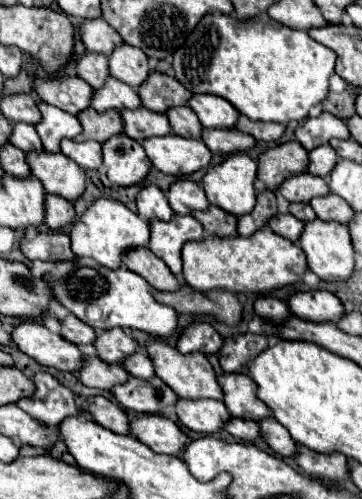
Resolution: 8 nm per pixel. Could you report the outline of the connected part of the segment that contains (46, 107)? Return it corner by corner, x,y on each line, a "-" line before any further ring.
40,102
38,108
42,112
42,120
36,124
36,132
42,140
44,150
60,152
58,146
62,138
74,138
80,134
80,122
76,116
66,114
64,110
46,102

